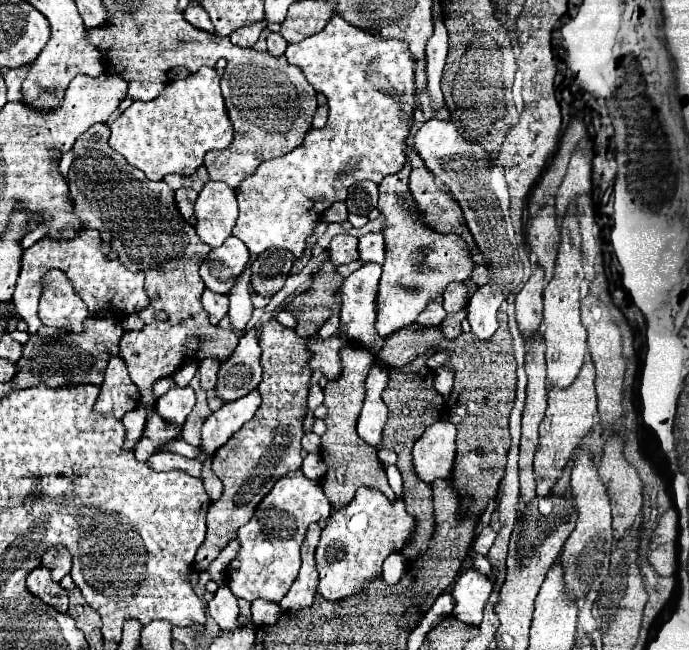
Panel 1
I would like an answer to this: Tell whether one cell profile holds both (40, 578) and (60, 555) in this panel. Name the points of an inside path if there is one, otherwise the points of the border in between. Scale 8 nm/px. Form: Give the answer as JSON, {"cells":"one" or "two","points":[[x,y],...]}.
{"cells":"two","points":[[41,565],[47,567],[50,570],[51,578],[54,579],[55,582],[60,583]]}

